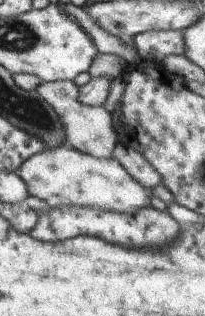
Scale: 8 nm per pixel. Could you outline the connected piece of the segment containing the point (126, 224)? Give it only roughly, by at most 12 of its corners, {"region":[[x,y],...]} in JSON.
{"region":[[152,206],[38,214],[39,241],[87,233],[123,247],[170,244],[181,227]]}

